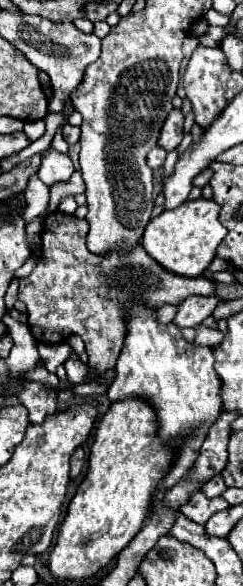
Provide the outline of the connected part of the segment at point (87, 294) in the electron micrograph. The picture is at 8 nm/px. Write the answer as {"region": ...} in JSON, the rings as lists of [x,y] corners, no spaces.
{"region":[[[58,210],[48,214],[42,228],[42,254],[38,266],[28,278],[20,280],[18,300],[28,308],[28,326],[38,342],[58,344],[78,334],[88,354],[86,366],[104,374],[116,366],[126,334],[126,308],[130,308],[132,302],[142,302],[146,308],[160,308],[162,304],[176,306],[192,294],[214,294],[214,282],[204,276],[184,278],[172,272],[168,274],[142,246],[130,252],[96,256],[86,248],[86,232],[86,220]]]}

